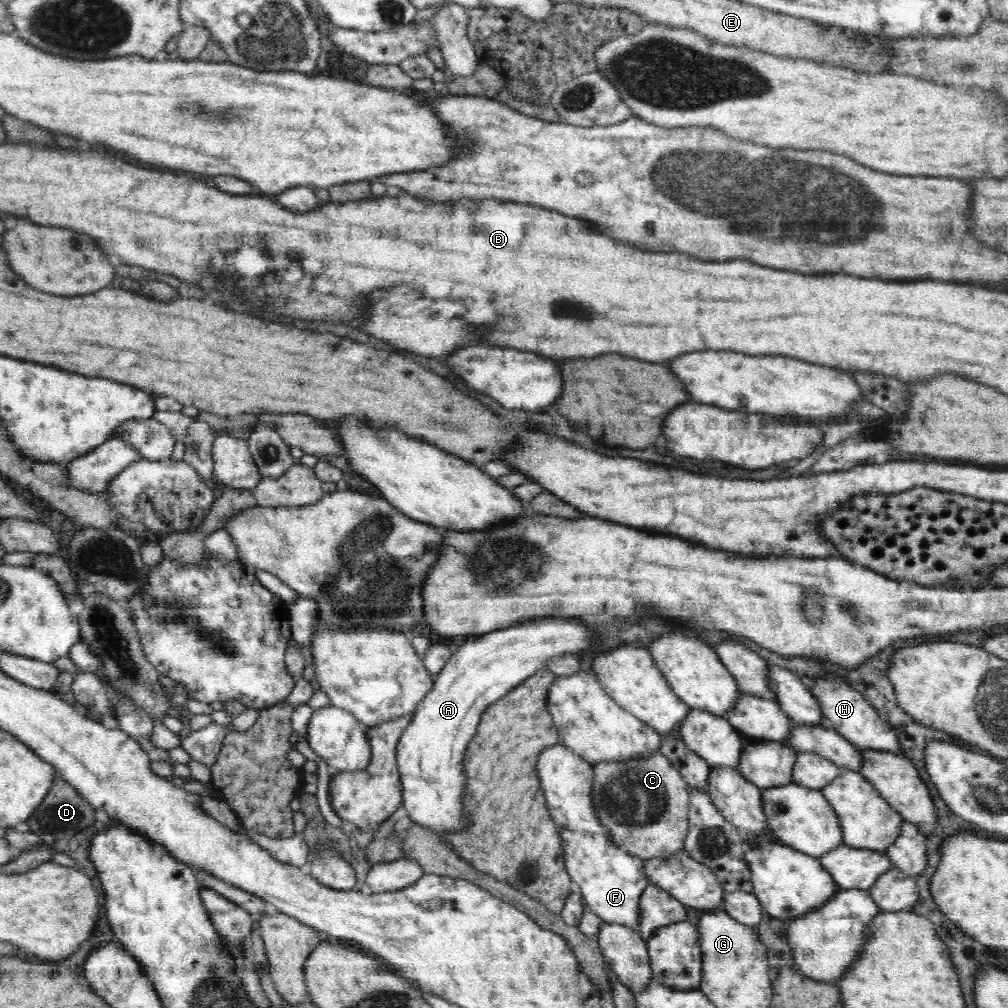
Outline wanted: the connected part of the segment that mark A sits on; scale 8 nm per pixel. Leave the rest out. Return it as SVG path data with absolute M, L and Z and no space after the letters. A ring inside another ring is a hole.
M544 618L528 624L495 630L483 635L480 640L464 642L452 653L446 666L434 676L432 690L416 705L410 724L403 730L397 745L397 765L403 787L403 804L406 815L414 824L420 824L442 836L466 826L463 793L466 788L464 773L464 754L472 739L475 738L482 714L490 704L500 700L509 690L531 677L552 657L580 655L598 637L594 628L588 629L581 620L564 620L564 618Z

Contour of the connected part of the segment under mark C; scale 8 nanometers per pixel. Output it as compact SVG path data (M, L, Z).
M654 752L650 758L598 762L593 768L591 799L610 842L646 861L684 849L691 789L666 756Z

